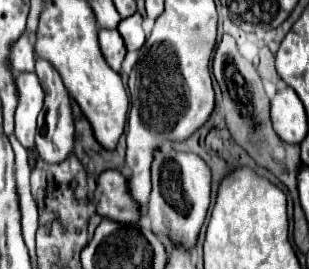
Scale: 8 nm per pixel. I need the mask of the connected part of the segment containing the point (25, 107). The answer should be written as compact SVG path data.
M24 72L18 74L18 92L20 92L20 102L16 108L16 138L24 148L34 146L34 132L36 132L36 116L42 110L44 102L44 90L38 82L36 74Z

